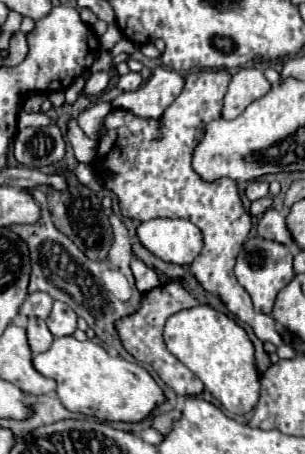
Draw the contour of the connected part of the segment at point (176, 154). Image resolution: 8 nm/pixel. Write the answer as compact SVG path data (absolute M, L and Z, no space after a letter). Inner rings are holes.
M223 69L191 71L185 77L181 95L163 111L159 119L143 119L127 113L125 109L111 109L103 119L103 135L97 143L93 161L95 177L103 179L103 187L117 195L121 215L137 221L155 217L183 217L195 223L203 233L203 249L189 265L201 287L217 295L225 307L243 323L251 325L261 341L281 343L271 315L255 313L249 293L239 285L233 275L235 259L245 243L251 217L243 209L237 181L221 177L219 181L203 181L191 169L191 157L197 141L203 137L207 123L221 119L223 97L231 75Z

